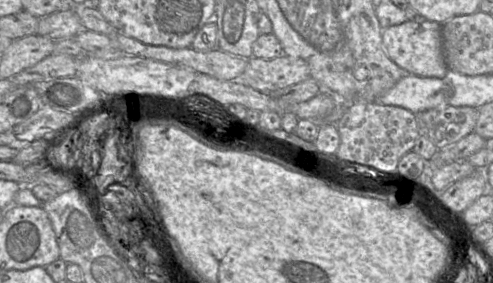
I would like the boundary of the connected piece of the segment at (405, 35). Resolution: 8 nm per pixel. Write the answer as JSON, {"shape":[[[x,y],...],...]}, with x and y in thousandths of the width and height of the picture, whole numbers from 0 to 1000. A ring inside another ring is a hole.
{"shape":[[[864,71],[856,81],[824,74],[775,106],[777,166],[789,205],[828,258],[852,272],[899,276],[909,240],[897,180],[897,88]]]}

